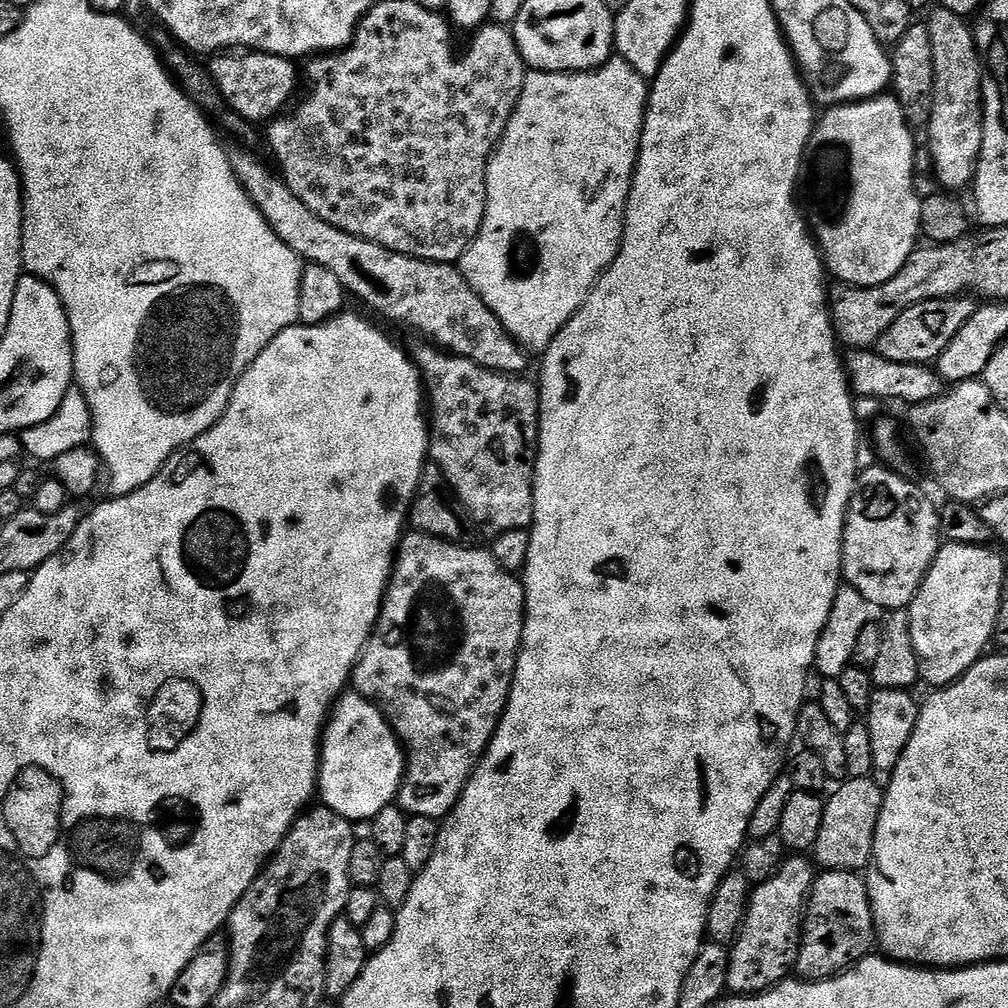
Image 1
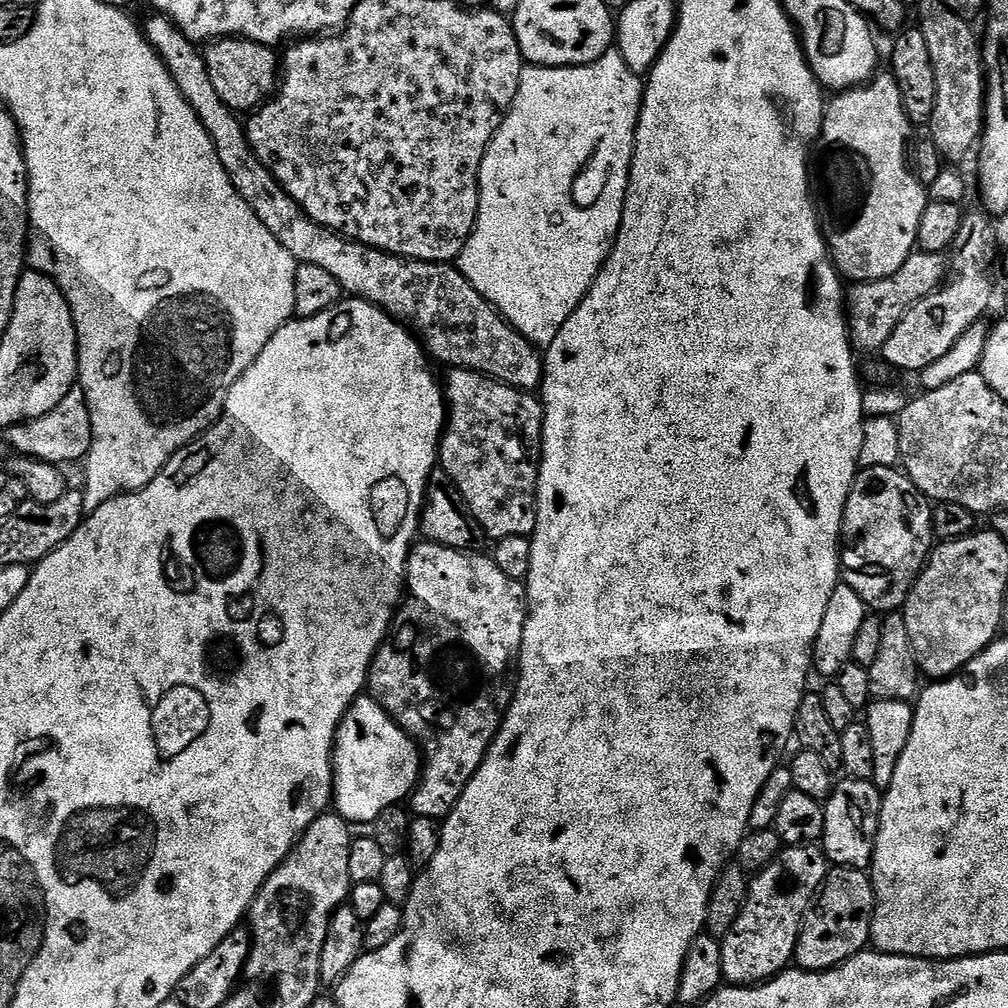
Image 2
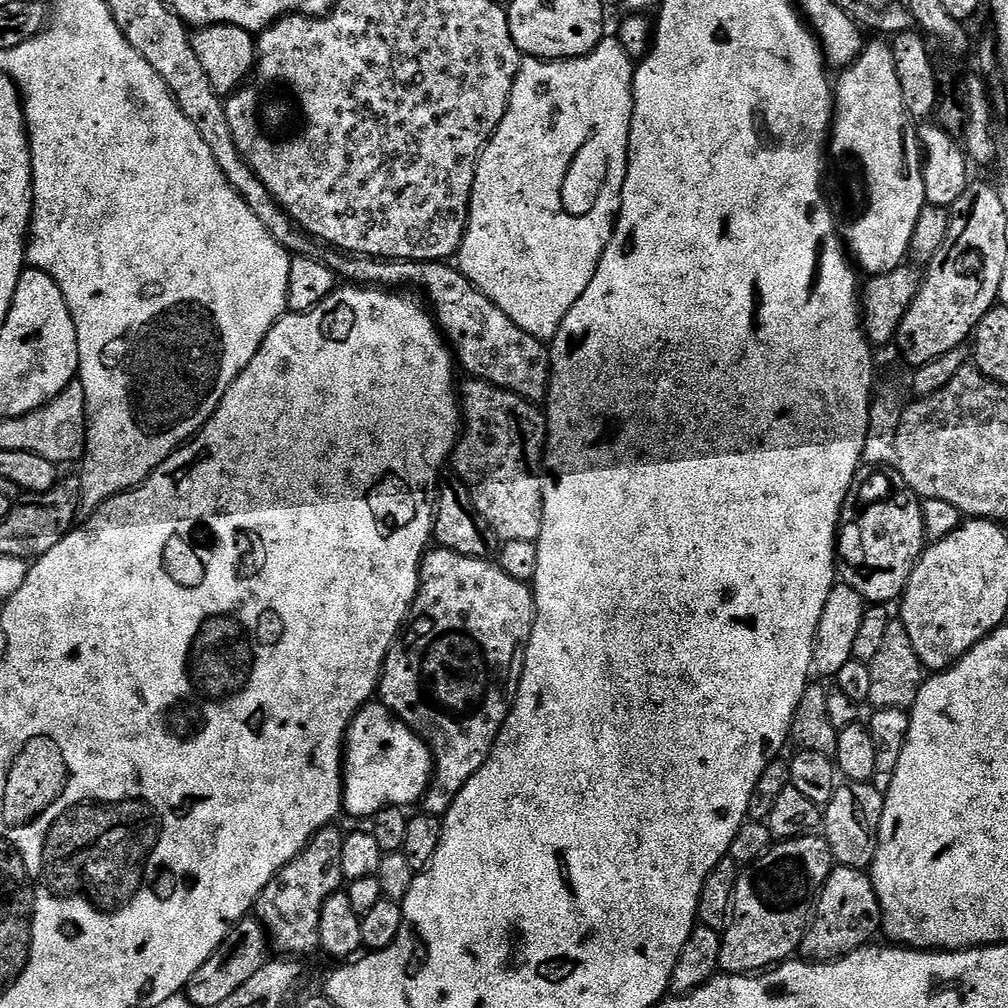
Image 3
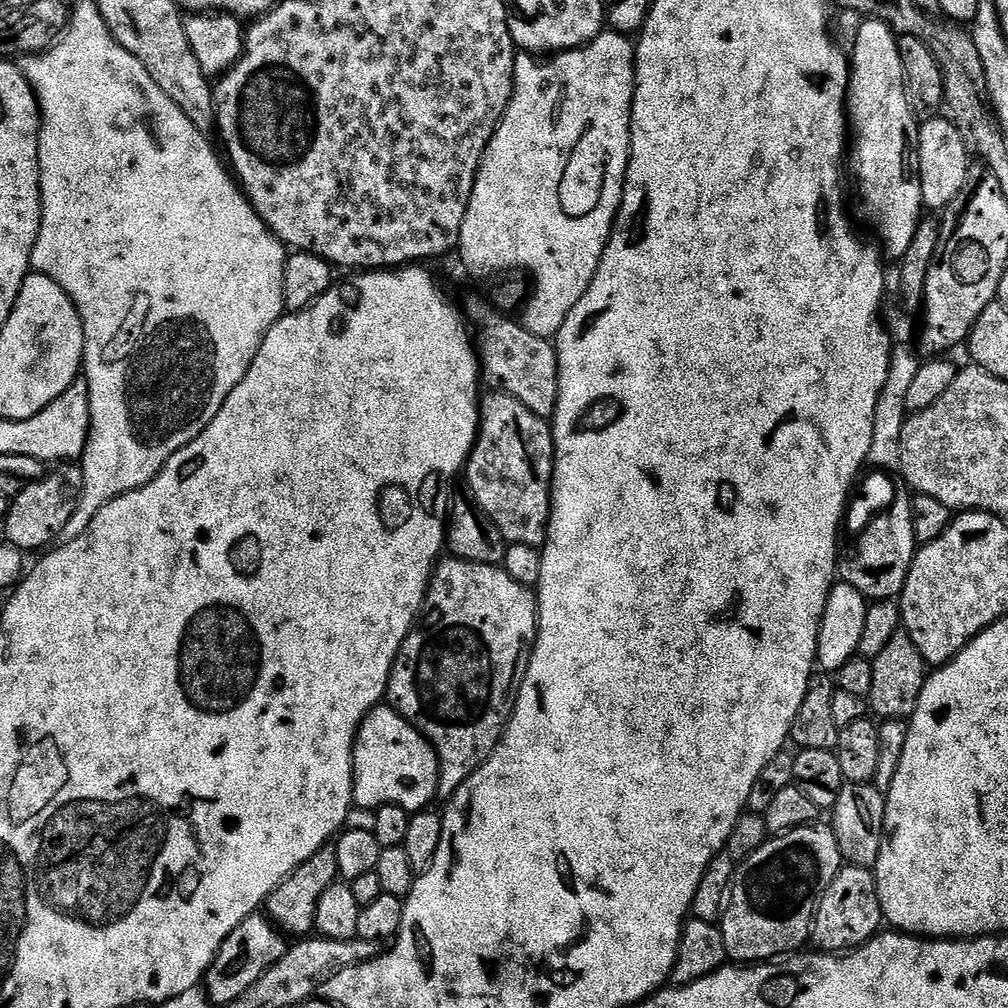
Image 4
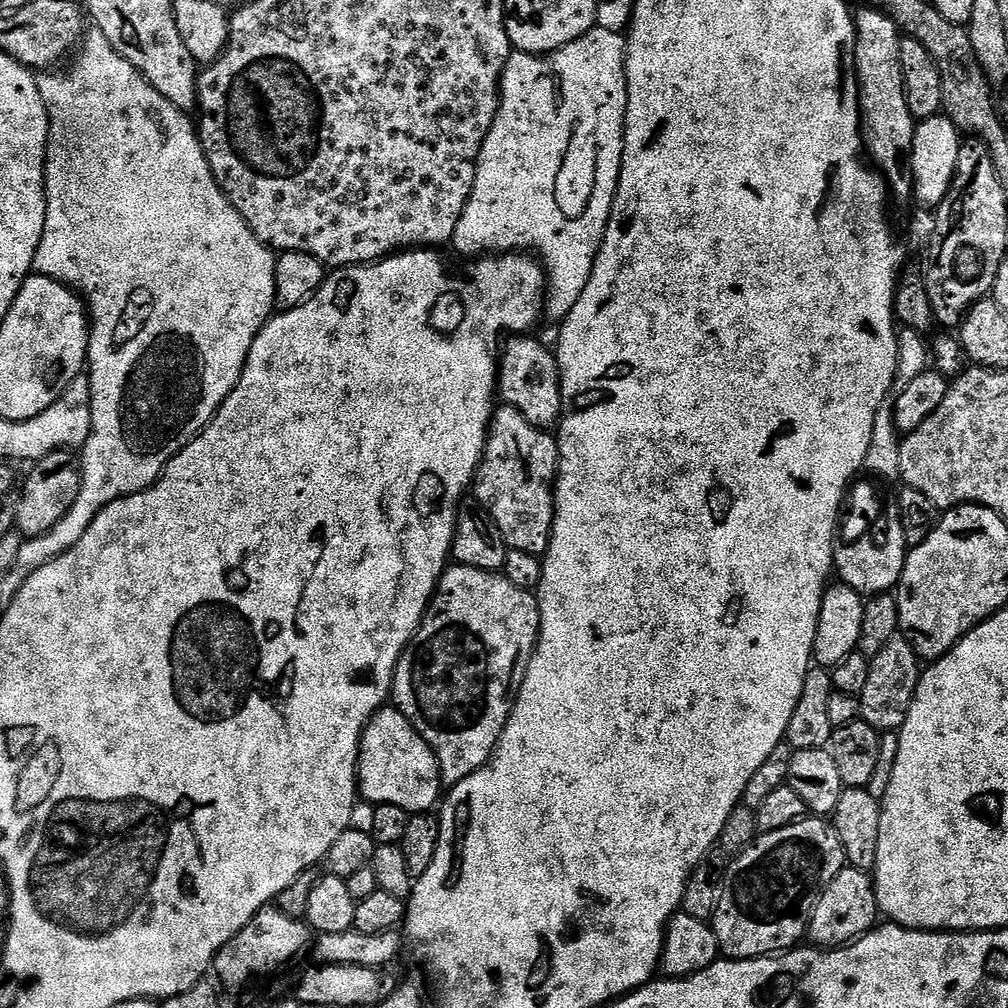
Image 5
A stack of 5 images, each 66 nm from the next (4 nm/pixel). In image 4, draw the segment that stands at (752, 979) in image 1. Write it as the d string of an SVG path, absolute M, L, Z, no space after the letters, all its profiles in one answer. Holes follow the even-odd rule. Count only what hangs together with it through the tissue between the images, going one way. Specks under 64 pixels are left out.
M809 826L807 828L799 828L793 832L783 832L780 836L772 836L766 841L758 850L754 850L754 854L750 854L743 860L737 863L736 873L732 875L732 897L728 903L728 908L724 912L724 919L719 921L718 927L722 938L726 942L726 954L728 960L735 962L740 966L755 966L761 962L772 962L777 958L787 957L789 954L796 954L801 951L800 948L805 943L809 943L812 935L812 921L816 918L816 905L824 891L830 886L830 882L835 876L840 873L842 867L842 857L840 854L840 847L836 841L836 836L832 833L831 827L824 826Z

